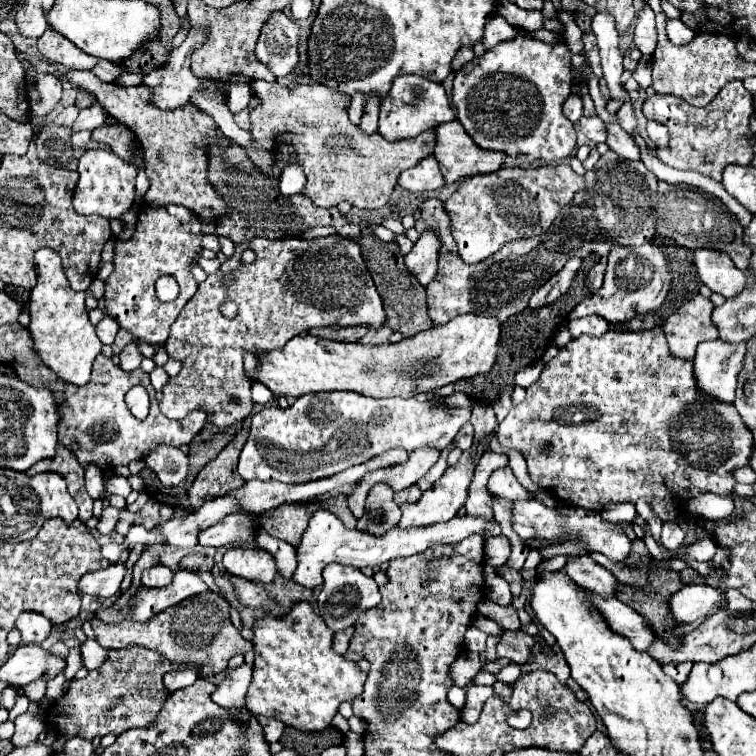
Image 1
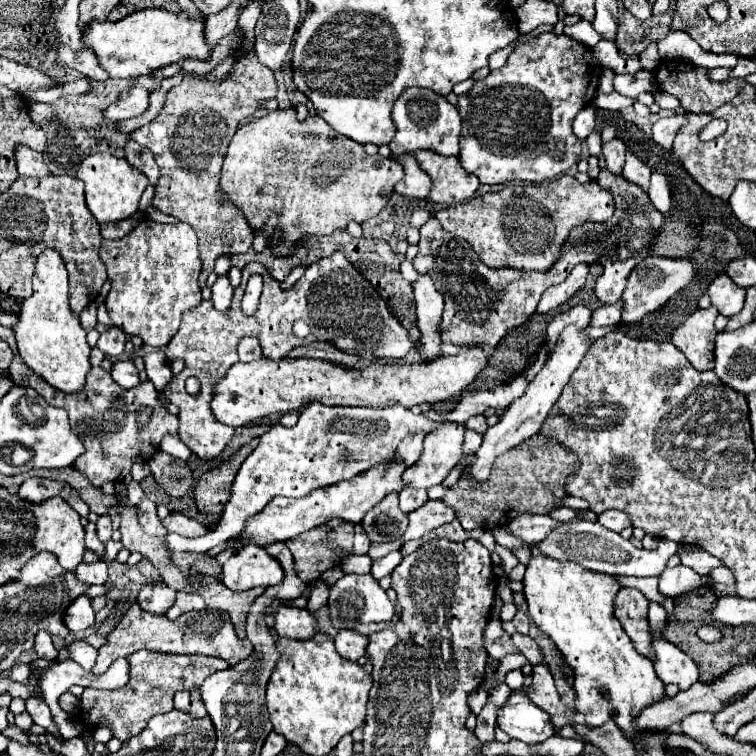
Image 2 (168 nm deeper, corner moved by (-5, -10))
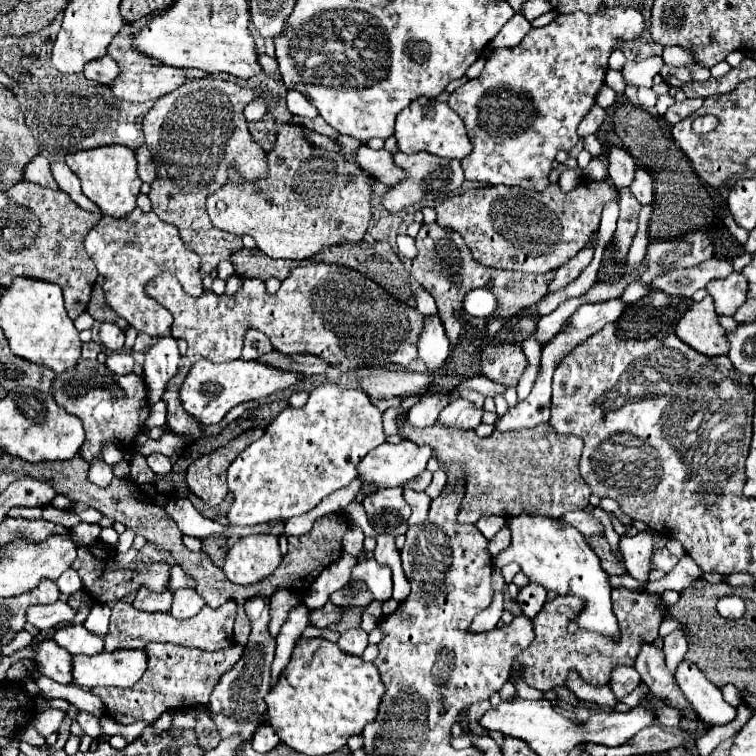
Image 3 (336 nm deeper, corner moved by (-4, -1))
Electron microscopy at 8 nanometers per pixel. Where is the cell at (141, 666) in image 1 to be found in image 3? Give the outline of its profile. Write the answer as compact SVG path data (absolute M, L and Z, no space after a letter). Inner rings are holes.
M149 643L145 651L149 657L149 667L133 687L91 689L95 695L103 699L109 715L123 725L133 724L139 719L155 723L161 717L161 713L165 713L167 709L177 711L177 709L187 709L195 705L209 705L211 689L215 689L215 683L219 681L219 677L227 673L227 669L233 669L233 665L243 655L243 647L237 643L213 653L191 649L191 647L179 647L173 643Z

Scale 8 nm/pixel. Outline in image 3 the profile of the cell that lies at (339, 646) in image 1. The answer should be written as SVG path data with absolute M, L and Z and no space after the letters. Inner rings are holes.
M349 629L347 633L343 633L343 635L339 637L337 645L339 645L339 649L341 649L343 653L349 653L349 655L359 657L359 655L363 655L365 647L369 645L369 643L367 643L367 633L365 633L363 629Z

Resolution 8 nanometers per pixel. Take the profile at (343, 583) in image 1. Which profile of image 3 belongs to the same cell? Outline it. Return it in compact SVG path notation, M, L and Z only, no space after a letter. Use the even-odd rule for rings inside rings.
M373 557L357 563L353 567L353 579L361 579L367 583L367 589L373 593L373 597L377 601L387 601L391 599L391 591L393 591L393 583L391 583L391 569L387 565L377 563Z

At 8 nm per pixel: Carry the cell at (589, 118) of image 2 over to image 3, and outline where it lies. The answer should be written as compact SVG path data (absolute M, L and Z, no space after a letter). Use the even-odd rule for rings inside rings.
M595 105L591 109L591 113L579 123L579 129L577 129L579 137L587 137L587 135L597 133L597 129L603 125L603 121L605 121L605 109L601 109L599 105Z

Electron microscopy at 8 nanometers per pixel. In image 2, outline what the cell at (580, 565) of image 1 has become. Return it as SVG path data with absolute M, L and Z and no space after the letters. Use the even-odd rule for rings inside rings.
M622 588L616 594L614 602L614 616L620 620L624 632L632 638L636 650L648 658L650 654L650 626L648 626L648 600L636 588Z

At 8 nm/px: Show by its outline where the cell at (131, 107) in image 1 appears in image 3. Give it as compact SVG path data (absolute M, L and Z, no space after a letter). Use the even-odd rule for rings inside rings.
M187 79L179 89L155 101L143 119L147 149L157 167L157 179L151 183L151 205L159 219L179 229L185 247L201 259L207 257L207 269L243 249L241 237L215 229L205 211L205 201L215 189L229 181L229 169L237 169L243 179L257 181L267 175L265 151L253 141L243 107L255 99L255 91L229 81Z

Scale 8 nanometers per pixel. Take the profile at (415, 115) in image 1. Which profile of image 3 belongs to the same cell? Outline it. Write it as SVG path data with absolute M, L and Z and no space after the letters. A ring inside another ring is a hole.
M425 97L413 101L407 109L403 109L399 113L397 123L395 123L395 137L397 137L399 151L403 151L403 153L427 151L437 157L457 159L457 161L467 157L473 147L471 139L467 137L461 117L453 109L449 109L447 103L439 103L439 101L425 99Z

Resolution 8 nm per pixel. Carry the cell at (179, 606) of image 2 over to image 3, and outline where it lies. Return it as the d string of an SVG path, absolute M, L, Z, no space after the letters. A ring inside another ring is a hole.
M177 589L173 593L171 615L177 619L189 619L201 611L205 601L197 595L195 589Z

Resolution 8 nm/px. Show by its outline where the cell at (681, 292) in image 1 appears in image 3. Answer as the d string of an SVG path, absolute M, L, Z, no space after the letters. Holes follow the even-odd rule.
M653 291L629 305L617 323L619 339L663 339L675 331L679 317L693 301Z

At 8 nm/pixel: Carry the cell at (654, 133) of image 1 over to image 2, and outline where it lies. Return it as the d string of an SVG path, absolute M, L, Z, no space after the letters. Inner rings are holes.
M676 114L676 116L670 116L670 118L660 118L654 126L652 126L652 138L654 142L662 148L662 150L672 150L672 142L674 142L674 136L676 132L686 124L686 120Z

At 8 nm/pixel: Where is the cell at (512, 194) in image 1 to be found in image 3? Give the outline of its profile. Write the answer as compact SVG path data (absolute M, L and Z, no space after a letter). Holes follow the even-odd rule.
M583 179L571 193L563 193L557 183L551 183L541 193L505 185L477 187L443 201L441 205L435 207L435 211L437 211L437 225L457 231L463 237L465 245L469 245L477 263L495 269L511 269L539 275L559 269L571 257L575 257L585 245L591 243L593 235L599 229L601 211L609 201L619 201L619 193L607 181Z

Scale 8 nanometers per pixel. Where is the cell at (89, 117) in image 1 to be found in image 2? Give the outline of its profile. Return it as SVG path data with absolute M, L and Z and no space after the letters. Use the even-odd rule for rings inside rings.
M132 86L130 90L124 90L116 102L112 102L106 110L104 110L104 118L108 118L110 122L122 122L134 116L140 116L146 108L148 108L148 90L144 90L142 86Z

